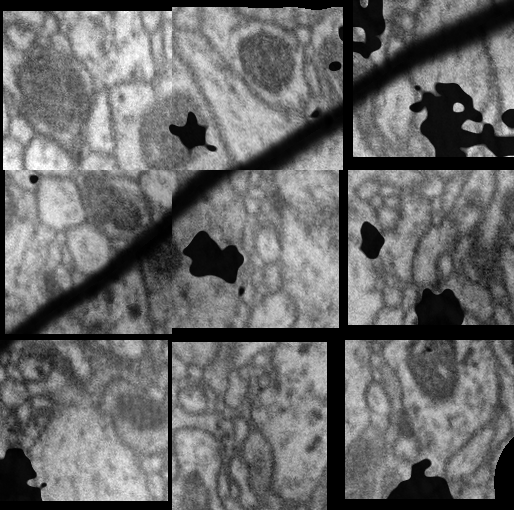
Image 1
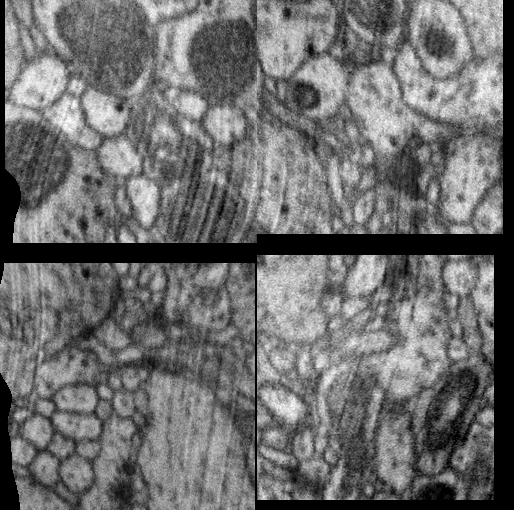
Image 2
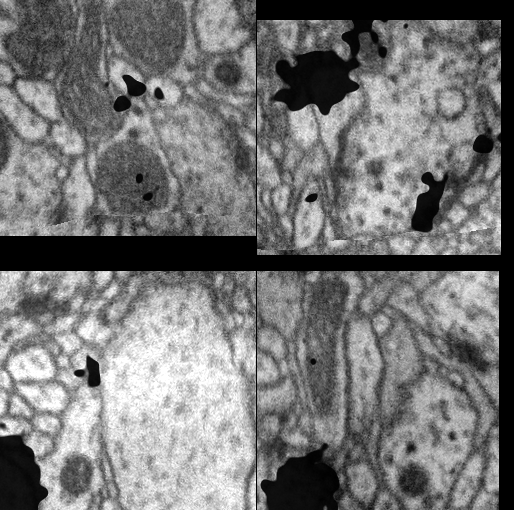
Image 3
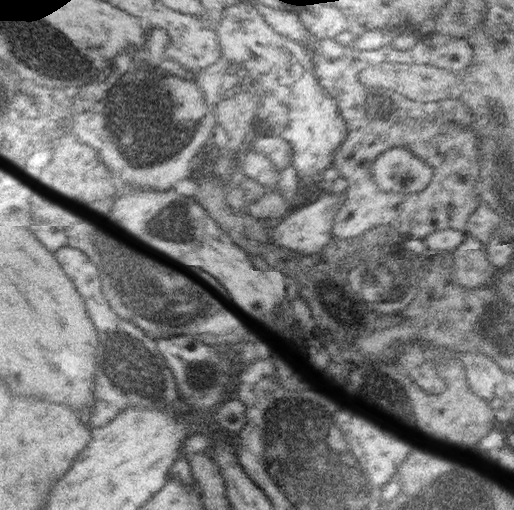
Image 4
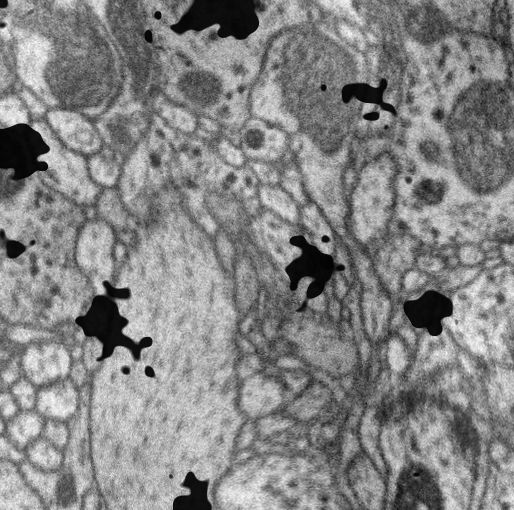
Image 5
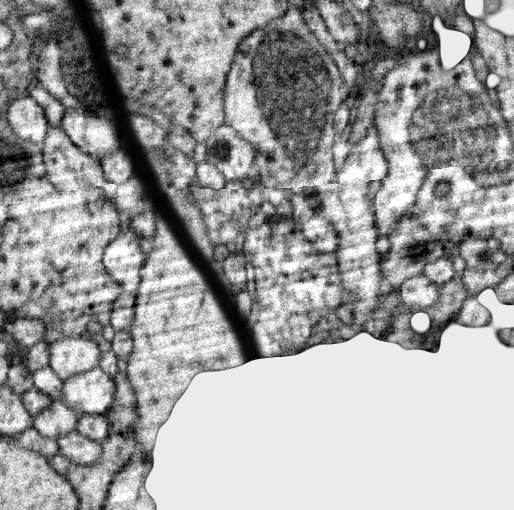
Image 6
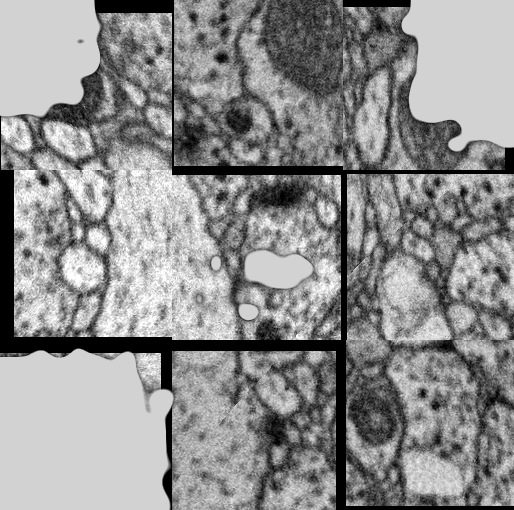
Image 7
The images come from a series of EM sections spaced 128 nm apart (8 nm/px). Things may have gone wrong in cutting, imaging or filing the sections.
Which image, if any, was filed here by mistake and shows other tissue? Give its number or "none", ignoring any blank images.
4

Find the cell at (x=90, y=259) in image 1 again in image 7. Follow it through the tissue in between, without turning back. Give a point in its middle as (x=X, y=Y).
(x=88, y=274)

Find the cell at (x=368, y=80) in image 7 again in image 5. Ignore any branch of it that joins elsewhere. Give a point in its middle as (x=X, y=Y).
(x=371, y=205)

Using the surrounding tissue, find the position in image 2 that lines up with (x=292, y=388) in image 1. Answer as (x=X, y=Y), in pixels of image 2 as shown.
(x=389, y=340)

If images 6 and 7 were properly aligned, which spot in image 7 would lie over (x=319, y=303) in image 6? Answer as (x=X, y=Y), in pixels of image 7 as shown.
(x=314, y=287)

